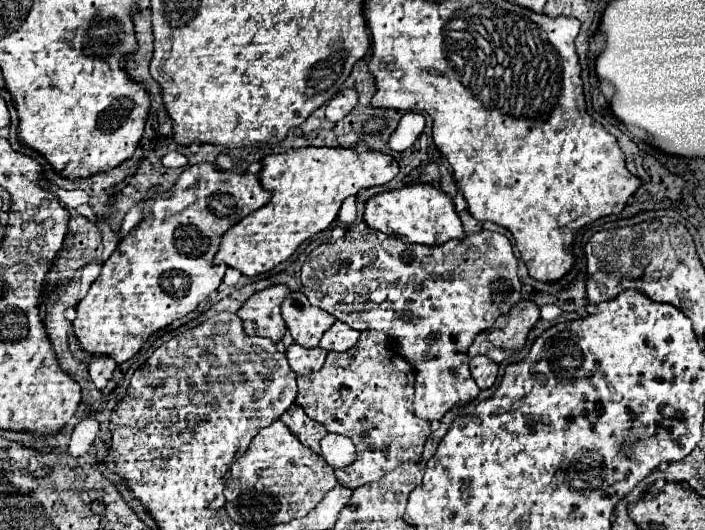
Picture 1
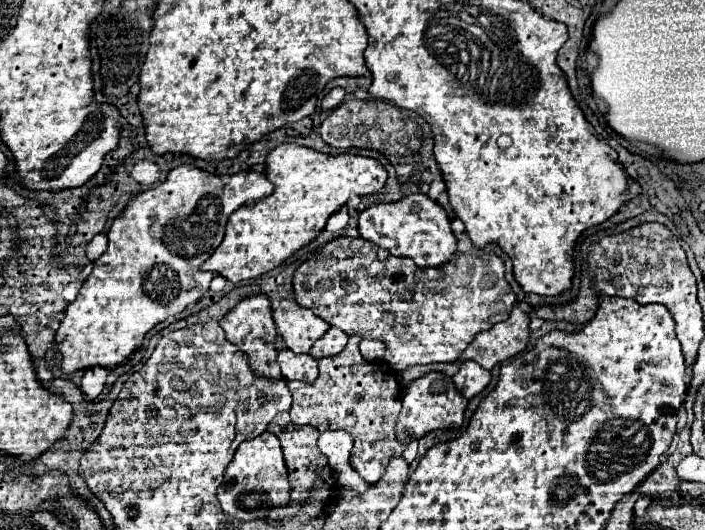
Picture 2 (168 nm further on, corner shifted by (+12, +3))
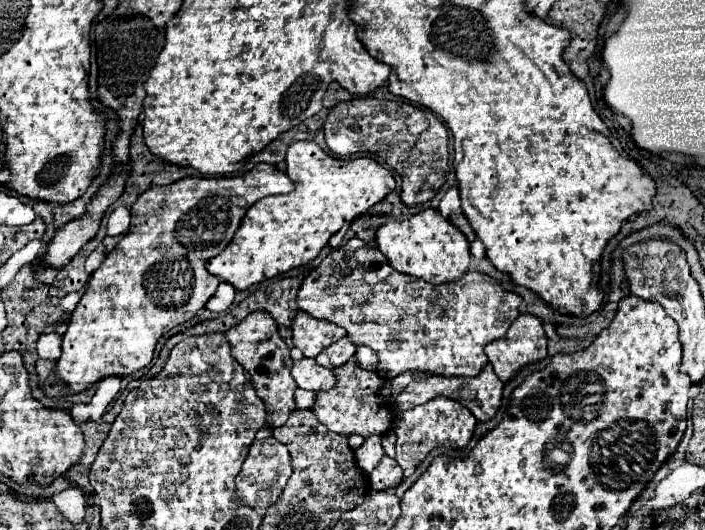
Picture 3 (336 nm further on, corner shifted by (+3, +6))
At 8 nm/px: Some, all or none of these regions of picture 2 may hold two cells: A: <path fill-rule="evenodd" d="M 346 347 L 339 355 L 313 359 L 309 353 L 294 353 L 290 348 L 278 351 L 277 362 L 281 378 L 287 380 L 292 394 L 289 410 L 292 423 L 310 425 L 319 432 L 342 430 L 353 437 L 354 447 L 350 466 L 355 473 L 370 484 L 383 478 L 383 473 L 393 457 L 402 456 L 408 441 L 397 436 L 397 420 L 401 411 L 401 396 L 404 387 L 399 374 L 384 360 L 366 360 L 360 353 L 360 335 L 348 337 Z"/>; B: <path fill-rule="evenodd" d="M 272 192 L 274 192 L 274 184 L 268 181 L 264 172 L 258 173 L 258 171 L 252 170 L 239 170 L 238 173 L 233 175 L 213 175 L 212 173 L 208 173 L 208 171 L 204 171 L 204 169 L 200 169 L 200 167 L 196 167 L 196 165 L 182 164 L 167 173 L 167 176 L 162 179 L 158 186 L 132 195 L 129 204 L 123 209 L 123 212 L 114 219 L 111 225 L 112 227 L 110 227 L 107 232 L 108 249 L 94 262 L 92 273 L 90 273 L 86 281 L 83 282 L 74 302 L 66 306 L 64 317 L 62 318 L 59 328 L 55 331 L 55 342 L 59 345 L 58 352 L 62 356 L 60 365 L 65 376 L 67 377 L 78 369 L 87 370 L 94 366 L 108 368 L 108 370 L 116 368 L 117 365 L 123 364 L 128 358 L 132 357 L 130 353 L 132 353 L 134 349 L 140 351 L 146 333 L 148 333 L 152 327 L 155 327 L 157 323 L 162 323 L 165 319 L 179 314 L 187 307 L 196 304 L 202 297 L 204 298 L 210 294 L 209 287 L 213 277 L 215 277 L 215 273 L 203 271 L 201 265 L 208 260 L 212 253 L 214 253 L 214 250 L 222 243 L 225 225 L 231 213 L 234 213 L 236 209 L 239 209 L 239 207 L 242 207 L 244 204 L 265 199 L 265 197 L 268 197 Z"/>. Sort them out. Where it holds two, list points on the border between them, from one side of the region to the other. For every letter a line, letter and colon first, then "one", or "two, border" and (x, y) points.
A: two, border (318, 360), (318, 374), (314, 380), (287, 380)
B: one

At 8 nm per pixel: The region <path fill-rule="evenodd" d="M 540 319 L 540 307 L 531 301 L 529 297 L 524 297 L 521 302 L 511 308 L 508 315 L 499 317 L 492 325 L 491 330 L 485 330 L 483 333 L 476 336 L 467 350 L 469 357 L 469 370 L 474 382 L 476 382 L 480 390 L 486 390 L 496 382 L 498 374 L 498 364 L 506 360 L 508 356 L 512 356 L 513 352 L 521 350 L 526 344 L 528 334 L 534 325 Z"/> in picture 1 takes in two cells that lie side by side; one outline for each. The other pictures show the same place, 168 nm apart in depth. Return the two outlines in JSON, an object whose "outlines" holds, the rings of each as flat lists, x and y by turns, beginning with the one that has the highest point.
{"outlines":[[[524,297,511,308,508,315,499,317,491,330,476,336,467,350,469,359,479,355,490,358,496,365,521,350,526,344,528,334,540,319,540,307]],[[479,355,469,359,469,370,474,382,480,390,486,390,496,382,498,374,498,365,492,362,490,358]]]}

